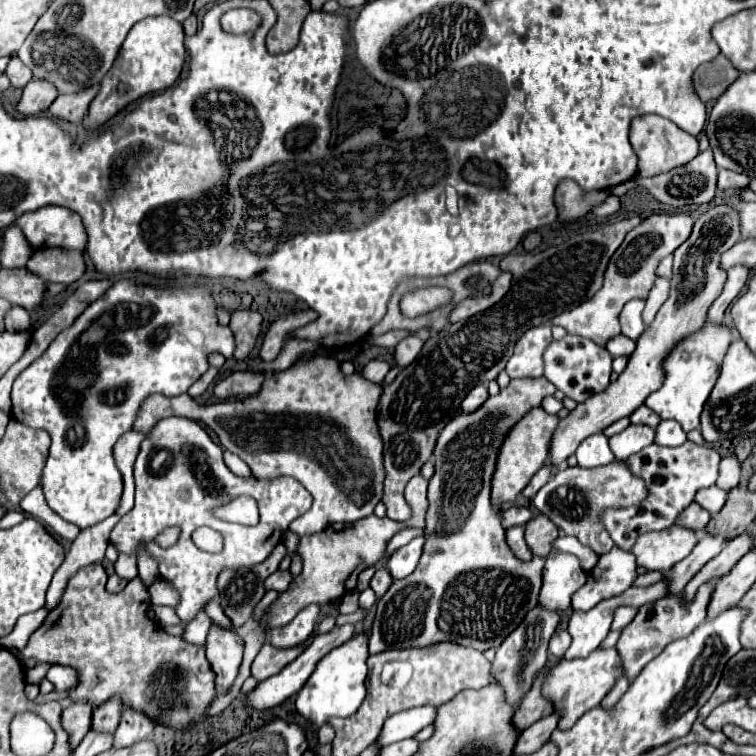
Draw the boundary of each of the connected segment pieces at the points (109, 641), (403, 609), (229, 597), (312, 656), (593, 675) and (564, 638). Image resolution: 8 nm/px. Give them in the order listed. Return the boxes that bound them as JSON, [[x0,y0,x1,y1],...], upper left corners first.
[[21,563,215,749],[369,377,555,655],[217,545,287,619],[245,625,355,711],[545,649,623,729],[549,631,571,657]]

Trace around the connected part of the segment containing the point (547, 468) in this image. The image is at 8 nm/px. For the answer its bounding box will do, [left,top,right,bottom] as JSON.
[521,465,553,497]

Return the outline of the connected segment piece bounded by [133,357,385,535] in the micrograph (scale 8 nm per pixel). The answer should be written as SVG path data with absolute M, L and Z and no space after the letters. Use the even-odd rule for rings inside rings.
M315 357L311 361L297 361L293 367L273 373L271 377L265 379L257 395L247 397L243 401L199 405L189 395L161 397L157 393L153 397L147 397L141 403L141 409L137 411L137 421L133 423L133 431L149 433L159 419L171 415L203 421L219 435L221 445L227 451L239 455L249 465L255 477L275 479L281 475L289 475L295 477L313 495L311 509L289 525L289 529L297 535L305 535L305 533L311 535L323 531L327 525L333 523L353 523L363 517L369 517L375 505L383 497L383 479L385 479L383 441L375 419L375 409L381 393L383 393L381 385L365 381L357 373L349 377L343 375L339 371L337 359Z

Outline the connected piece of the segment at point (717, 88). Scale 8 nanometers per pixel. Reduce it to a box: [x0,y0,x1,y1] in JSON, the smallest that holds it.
[693,55,739,101]

